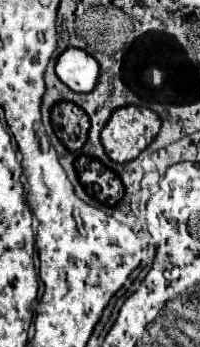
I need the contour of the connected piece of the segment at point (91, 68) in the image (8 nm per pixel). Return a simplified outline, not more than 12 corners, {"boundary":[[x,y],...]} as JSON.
{"boundary":[[67,48],[55,66],[73,92],[91,92],[99,62],[81,48]]}

